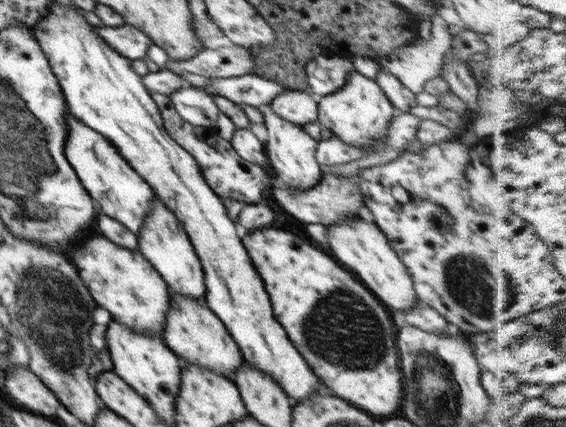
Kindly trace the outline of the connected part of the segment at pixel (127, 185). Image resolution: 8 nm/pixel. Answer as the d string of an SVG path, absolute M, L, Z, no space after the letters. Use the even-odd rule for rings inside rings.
M67 113L68 135L64 153L77 173L85 190L95 198L101 210L107 216L118 220L137 236L140 233L143 218L150 211L154 190L142 176L125 160L118 148L100 132L89 128Z

